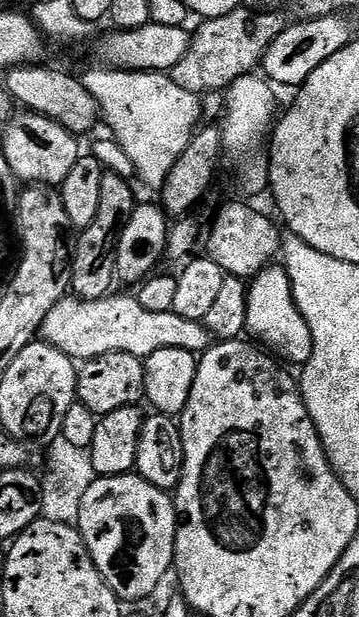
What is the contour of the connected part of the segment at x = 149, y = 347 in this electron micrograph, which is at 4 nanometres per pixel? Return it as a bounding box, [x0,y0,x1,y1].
[41,295,213,362]

